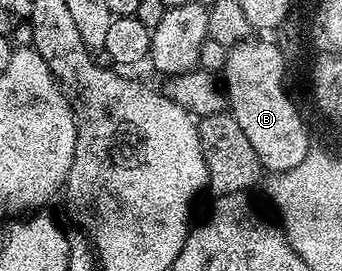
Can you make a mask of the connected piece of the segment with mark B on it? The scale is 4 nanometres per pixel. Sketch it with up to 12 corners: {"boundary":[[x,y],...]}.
{"boundary":[[278,44],[229,48],[227,112],[261,170],[293,169],[308,129]]}

